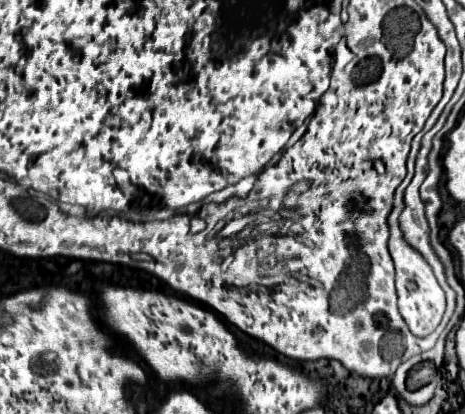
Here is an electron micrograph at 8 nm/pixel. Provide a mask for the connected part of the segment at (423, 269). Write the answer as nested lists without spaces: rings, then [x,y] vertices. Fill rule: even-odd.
[[[420,136],[414,138],[414,144],[412,144],[412,150],[410,150],[410,156],[408,156],[408,174],[404,178],[404,182],[396,188],[396,194],[394,194],[394,208],[392,208],[392,214],[390,214],[390,242],[388,242],[388,248],[390,248],[390,256],[394,260],[394,266],[396,266],[396,292],[398,292],[398,310],[402,314],[402,318],[406,320],[410,332],[414,332],[416,336],[428,336],[442,320],[444,316],[444,308],[446,308],[446,296],[444,296],[444,290],[440,288],[430,264],[426,262],[426,258],[414,250],[406,238],[402,236],[402,230],[400,230],[400,214],[404,210],[404,190],[406,186],[410,184],[412,176],[414,176],[414,162],[416,162],[416,154],[420,150]]]

